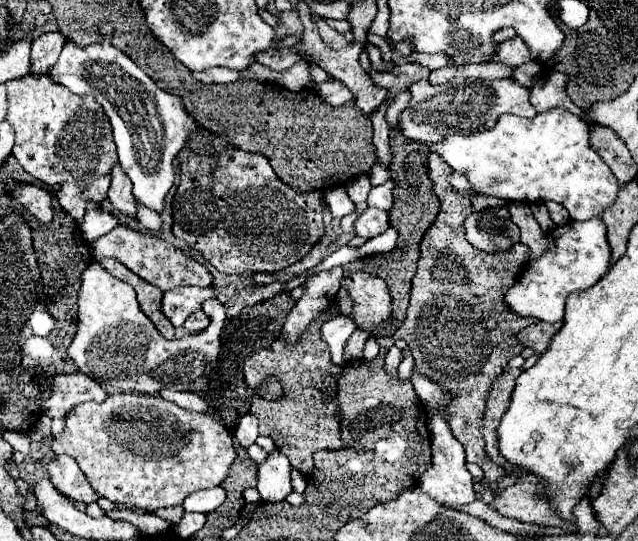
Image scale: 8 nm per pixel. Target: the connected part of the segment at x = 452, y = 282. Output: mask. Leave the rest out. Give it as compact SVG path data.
M430 155L428 175L430 175L430 181L434 183L434 193L438 195L438 201L440 201L440 213L438 213L436 221L432 223L432 227L422 237L418 271L412 279L410 307L406 311L406 319L404 319L402 327L392 337L404 339L408 343L408 347L412 351L412 359L414 359L414 369L420 375L428 377L430 381L438 383L442 389L452 393L452 403L448 403L448 407L444 409L444 417L446 417L454 437L464 445L466 459L476 463L478 467L482 467L488 483L494 485L506 473L502 467L494 465L490 461L490 457L484 453L484 437L480 433L480 425L482 425L482 413L484 413L484 405L486 405L486 395L492 389L492 383L504 371L508 361L516 355L520 355L520 351L524 349L516 339L516 331L520 331L536 321L536 319L524 319L524 317L514 315L512 311L508 311L508 305L504 303L504 291L508 291L508 287L512 283L516 283L522 267L529 260L530 250L527 246L517 243L508 251L488 255L488 253L474 249L470 243L466 243L466 237L464 237L466 217L474 211L482 211L488 207L506 207L506 201L498 199L498 197L486 197L486 195L468 195L468 197L456 195L456 191L452 191L452 187L448 187L448 181L446 181L448 171L450 171L450 167L440 159L440 155Z

